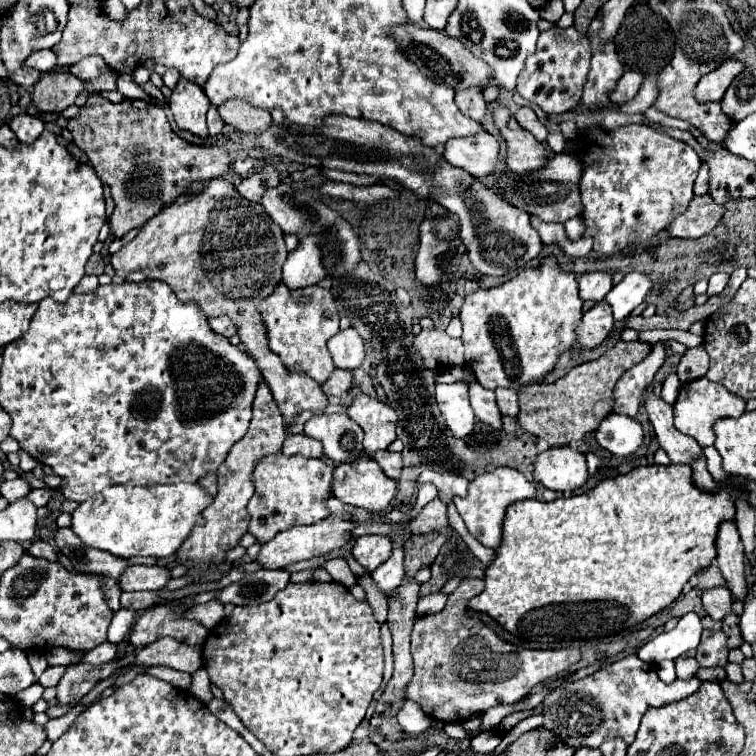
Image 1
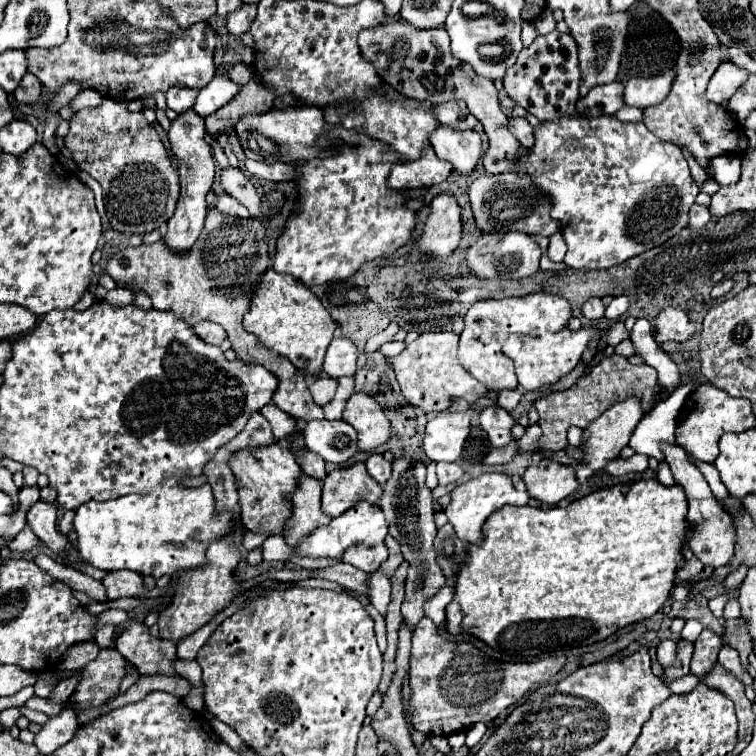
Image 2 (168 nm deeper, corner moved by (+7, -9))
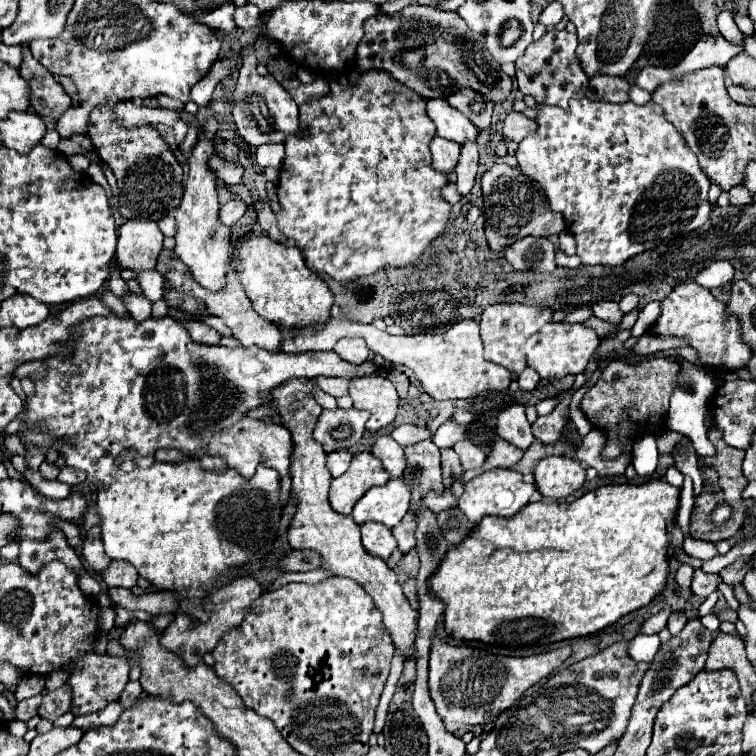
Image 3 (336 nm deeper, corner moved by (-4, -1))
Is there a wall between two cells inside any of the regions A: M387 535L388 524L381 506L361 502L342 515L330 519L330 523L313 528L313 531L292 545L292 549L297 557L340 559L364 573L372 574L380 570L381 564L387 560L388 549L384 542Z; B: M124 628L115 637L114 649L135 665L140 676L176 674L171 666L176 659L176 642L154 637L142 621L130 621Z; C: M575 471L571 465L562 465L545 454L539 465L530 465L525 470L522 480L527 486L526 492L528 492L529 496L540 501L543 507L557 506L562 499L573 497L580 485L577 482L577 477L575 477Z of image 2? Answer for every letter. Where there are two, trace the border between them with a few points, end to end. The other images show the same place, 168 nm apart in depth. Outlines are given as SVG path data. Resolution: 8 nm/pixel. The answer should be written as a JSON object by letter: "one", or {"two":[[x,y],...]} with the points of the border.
{"A":{"two":[[383,542],[376,542],[368,546],[351,546],[340,558]]},"B":"one","C":"one"}

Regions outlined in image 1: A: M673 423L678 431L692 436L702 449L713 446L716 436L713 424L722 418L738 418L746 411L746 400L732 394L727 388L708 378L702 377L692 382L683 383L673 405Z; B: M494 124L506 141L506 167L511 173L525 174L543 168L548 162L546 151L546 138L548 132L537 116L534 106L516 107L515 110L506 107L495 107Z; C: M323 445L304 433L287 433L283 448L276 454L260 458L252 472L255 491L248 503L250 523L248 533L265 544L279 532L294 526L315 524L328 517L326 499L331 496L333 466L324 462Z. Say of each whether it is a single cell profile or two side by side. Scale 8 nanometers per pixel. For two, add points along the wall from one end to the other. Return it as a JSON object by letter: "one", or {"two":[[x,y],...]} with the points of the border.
{"A":"one","B":{"two":[[514,110],[517,123],[545,144]]},"C":{"two":[[281,450],[286,455],[300,454],[321,459]]}}

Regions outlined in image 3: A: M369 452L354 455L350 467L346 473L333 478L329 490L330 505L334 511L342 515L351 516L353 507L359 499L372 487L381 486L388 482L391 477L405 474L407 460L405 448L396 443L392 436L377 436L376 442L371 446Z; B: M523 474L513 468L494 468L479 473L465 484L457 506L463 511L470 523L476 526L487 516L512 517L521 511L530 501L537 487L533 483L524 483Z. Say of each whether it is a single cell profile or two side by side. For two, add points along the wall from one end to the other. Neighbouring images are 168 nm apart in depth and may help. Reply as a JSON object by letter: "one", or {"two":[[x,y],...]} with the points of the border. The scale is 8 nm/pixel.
{"A":{"two":[[368,452],[371,452],[378,459],[391,476]]},"B":"one"}

